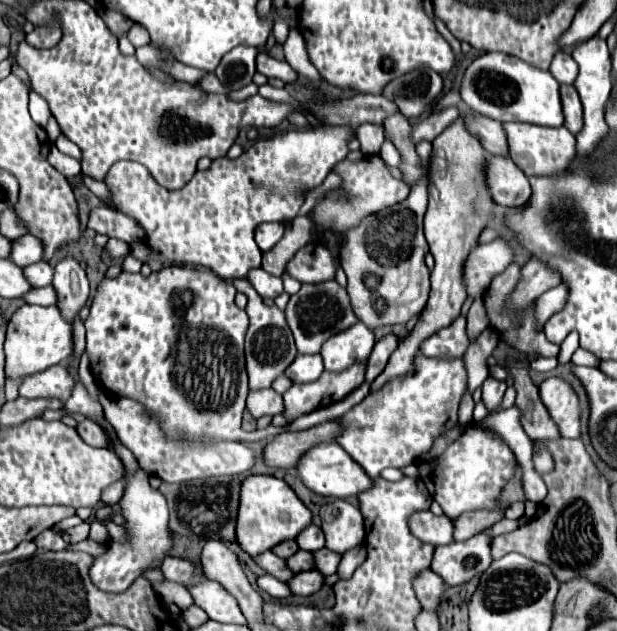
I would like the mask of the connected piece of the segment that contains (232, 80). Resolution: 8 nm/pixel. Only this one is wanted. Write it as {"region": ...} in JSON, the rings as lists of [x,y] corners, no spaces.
{"region":[[[237,46],[231,52],[227,52],[227,56],[223,56],[215,76],[229,92],[241,90],[243,86],[251,84],[251,78],[255,74],[255,56],[257,56],[255,48]]]}

